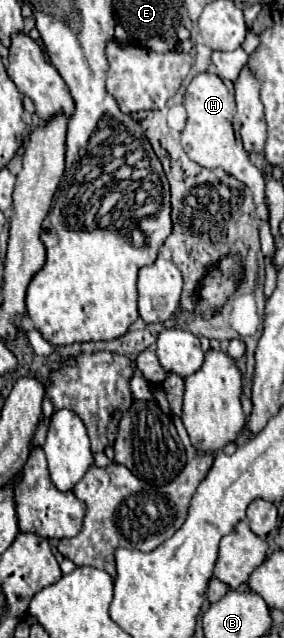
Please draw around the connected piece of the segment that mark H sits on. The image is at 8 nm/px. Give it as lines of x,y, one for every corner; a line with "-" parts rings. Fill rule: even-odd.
202,72
202,74
194,76
194,80
186,88
184,108
188,114
188,120
182,130
182,148
186,150
188,158
204,168
210,168
210,170
222,168
230,176
244,182
254,194
258,218
266,220
268,208
266,208
266,200
264,200
264,178
258,172
258,168
250,162
250,156
242,148
242,142
238,142
234,136
234,128
232,128
232,118
236,114
234,94
224,86
224,82
216,74

